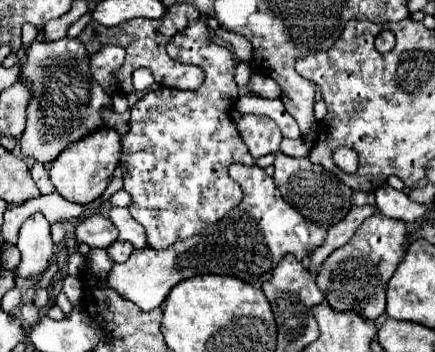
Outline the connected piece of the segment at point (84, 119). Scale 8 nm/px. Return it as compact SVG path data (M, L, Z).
M61 38L47 44L37 40L27 50L21 76L33 82L33 98L27 108L27 128L21 136L21 150L41 164L53 162L73 140L103 126L99 110L111 106L111 96L91 78L85 54L87 50L79 38Z

